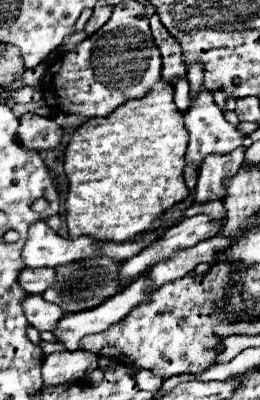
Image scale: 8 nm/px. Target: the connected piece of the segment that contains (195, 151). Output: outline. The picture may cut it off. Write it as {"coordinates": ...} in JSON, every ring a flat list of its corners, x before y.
{"coordinates":[[202,63,188,65,186,79,190,81,190,107,186,111,182,111,182,117,184,117,184,127,190,133,190,141,188,141,188,151,186,151,188,171,184,171,184,175,188,179,190,193,194,193,196,175,198,175,198,169,200,169,200,159,204,159,204,155,208,155,208,153,228,153,228,151,234,151,236,147,242,145,242,137,244,135,234,125,230,125,224,119,222,109,214,103,212,93,204,87,204,67,202,67]]}

